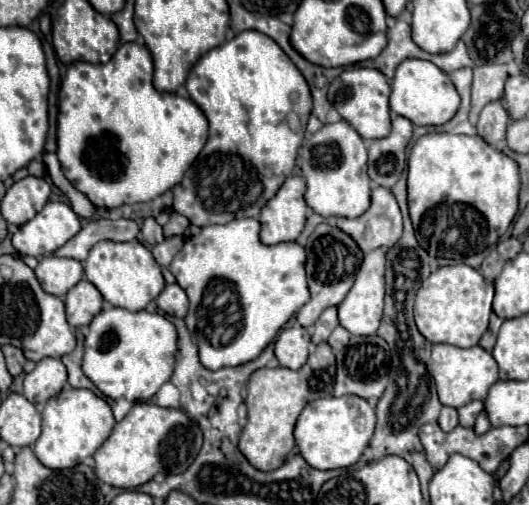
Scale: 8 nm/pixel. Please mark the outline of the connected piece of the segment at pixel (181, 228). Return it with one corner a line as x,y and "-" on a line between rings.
173,211
171,217
169,217
169,221
163,225
163,235
165,235
165,237
171,237
171,235
183,235
187,227
189,227
189,219
187,219
185,215

